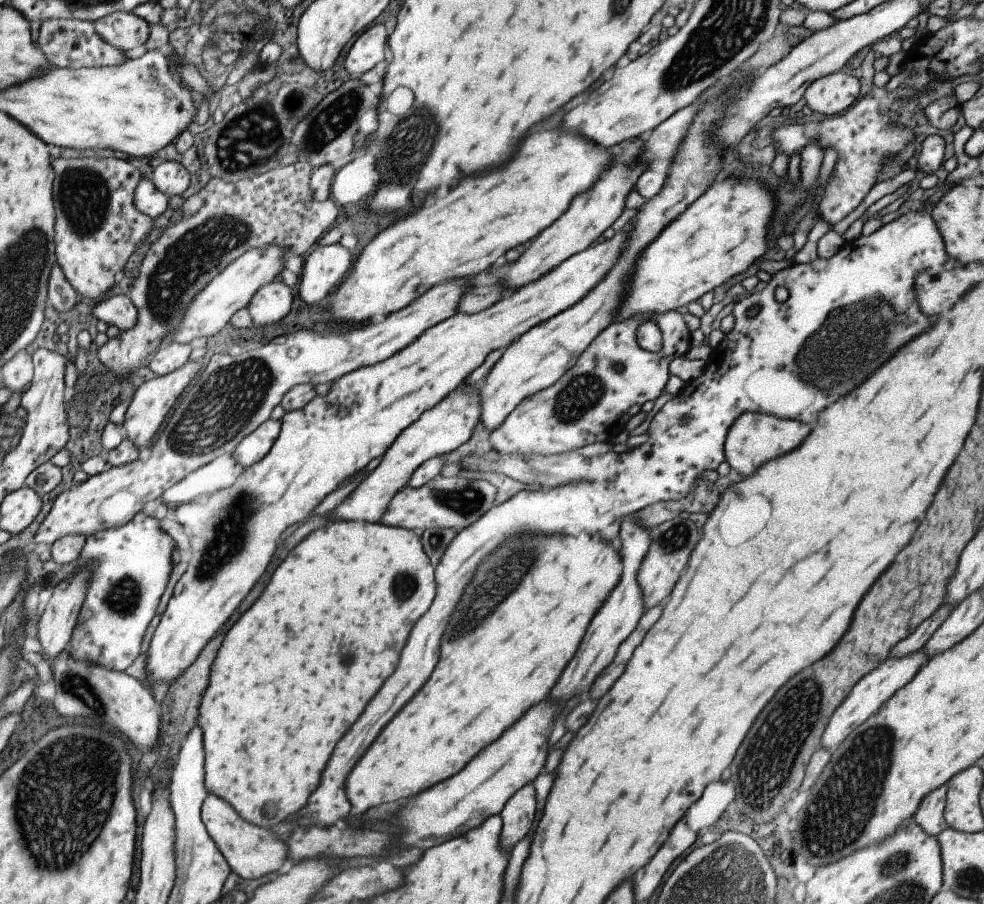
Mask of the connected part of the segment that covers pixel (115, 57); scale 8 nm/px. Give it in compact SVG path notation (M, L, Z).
M47 19L41 21L37 29L38 36L35 42L44 54L46 61L52 67L64 69L80 69L91 67L106 67L124 63L123 51L117 50L110 44L103 42L94 31L92 23L79 19Z

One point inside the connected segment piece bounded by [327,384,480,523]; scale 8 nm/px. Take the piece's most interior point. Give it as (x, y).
(439, 430)

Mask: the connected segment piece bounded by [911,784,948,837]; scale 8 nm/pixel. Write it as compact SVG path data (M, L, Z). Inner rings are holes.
M946 784L930 790L921 801L917 810L912 814L911 820L915 821L925 833L936 837L947 823L943 818L944 802L946 797Z

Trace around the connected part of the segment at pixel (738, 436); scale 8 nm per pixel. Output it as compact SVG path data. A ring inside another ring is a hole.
M740 414L729 429L723 443L724 460L731 469L742 476L749 476L759 464L791 452L807 436L809 426L797 420L783 420L771 414Z

